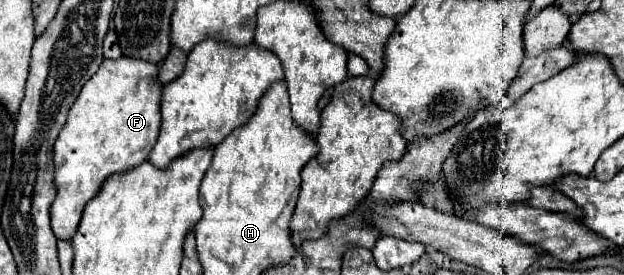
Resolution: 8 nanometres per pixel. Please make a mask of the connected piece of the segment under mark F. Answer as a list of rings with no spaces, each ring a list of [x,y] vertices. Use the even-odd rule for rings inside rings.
[[[105,59],[71,105],[67,123],[57,137],[53,151],[53,185],[57,197],[49,207],[49,213],[57,239],[73,239],[87,201],[101,191],[107,177],[137,167],[153,149],[159,135],[159,99],[163,91],[157,81],[157,69],[159,67],[153,67],[153,63],[141,59]]]

